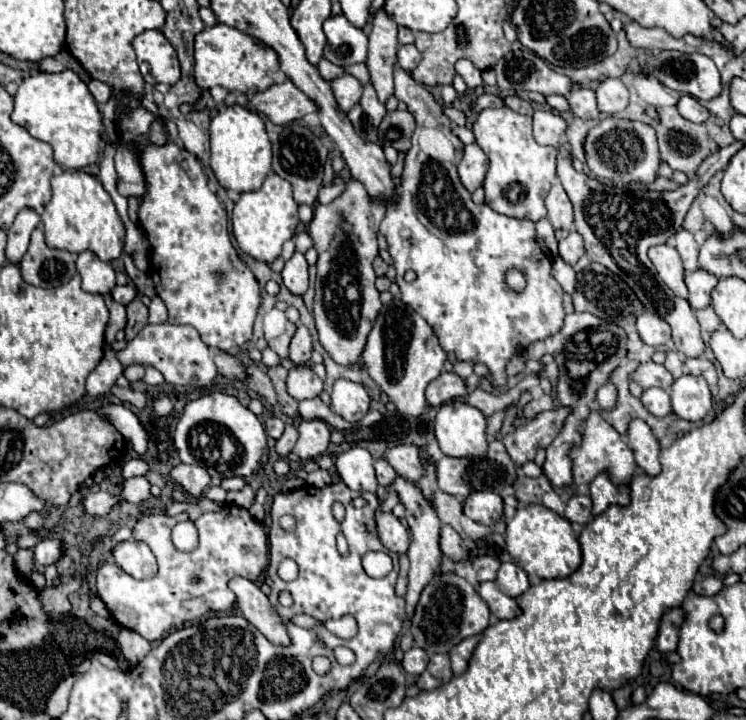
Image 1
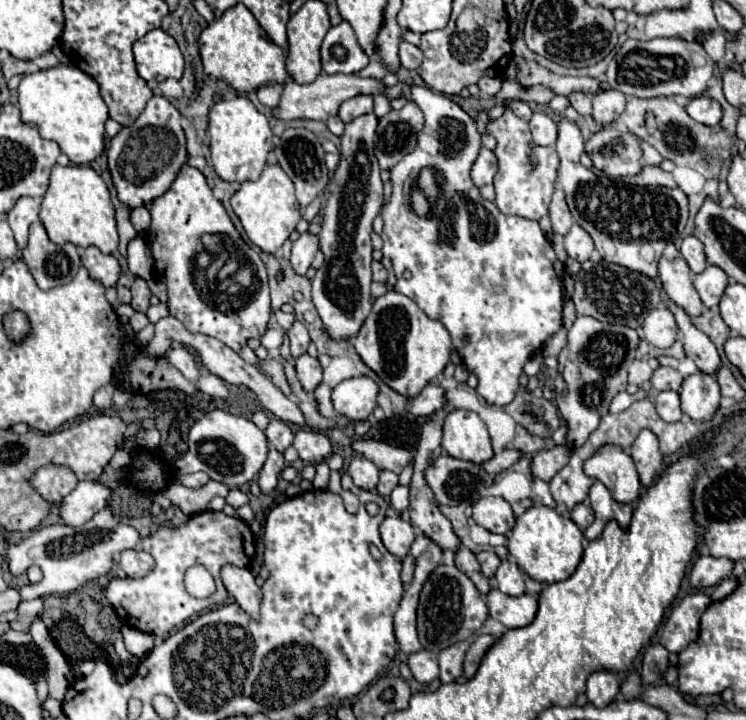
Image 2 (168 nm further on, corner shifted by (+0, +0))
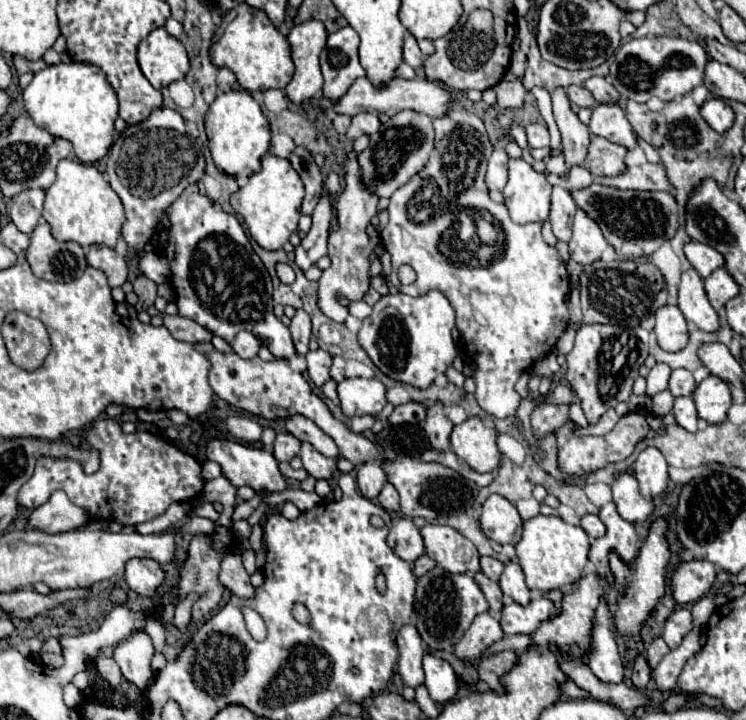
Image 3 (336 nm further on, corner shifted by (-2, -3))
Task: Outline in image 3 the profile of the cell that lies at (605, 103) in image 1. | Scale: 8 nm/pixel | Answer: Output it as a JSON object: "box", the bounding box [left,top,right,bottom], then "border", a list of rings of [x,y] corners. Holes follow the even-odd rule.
{"box":[588,103,636,149],"border":[[[616,103],[594,107],[588,127],[590,127],[592,135],[604,137],[604,139],[608,139],[612,143],[618,143],[618,145],[624,145],[628,149],[636,147],[634,129],[628,123],[622,107],[616,105]]]}

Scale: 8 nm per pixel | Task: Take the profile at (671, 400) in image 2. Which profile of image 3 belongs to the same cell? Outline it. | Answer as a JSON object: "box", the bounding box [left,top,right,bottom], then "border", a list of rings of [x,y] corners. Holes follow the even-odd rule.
{"box":[674,397,698,433],"border":[[[676,397],[674,401],[674,417],[680,427],[696,433],[698,431],[698,413],[692,397]]]}

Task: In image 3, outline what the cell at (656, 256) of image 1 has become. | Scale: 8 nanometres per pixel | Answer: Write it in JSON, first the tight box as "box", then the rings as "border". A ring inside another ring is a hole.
{"box":[678,269,720,333],"border":[[[694,269],[682,273],[682,281],[678,289],[678,307],[684,313],[686,321],[692,321],[698,329],[710,333],[720,329],[718,313],[710,305],[708,295],[704,291],[704,279]]]}

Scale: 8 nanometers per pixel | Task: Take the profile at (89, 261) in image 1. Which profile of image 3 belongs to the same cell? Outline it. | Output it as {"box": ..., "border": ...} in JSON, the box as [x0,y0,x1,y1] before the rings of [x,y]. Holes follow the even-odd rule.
{"box":[86,245,128,287],"border":[[[92,245],[86,251],[86,259],[88,259],[88,265],[106,273],[110,287],[120,287],[126,281],[126,275],[128,275],[126,261],[120,255],[116,255],[114,249],[106,245]]]}

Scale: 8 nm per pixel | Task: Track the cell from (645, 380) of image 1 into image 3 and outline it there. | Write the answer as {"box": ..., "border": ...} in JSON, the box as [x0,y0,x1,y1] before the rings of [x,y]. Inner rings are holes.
{"box":[670,369,696,397],"border":[[[676,369],[670,377],[670,391],[674,397],[690,397],[696,391],[696,381],[692,377],[692,371],[688,369]]]}

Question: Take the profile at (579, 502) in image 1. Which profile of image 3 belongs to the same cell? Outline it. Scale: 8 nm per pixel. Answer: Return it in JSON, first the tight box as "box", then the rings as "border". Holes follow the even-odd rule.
{"box":[580,515,604,539],"border":[[[584,515],[580,519],[580,525],[588,533],[590,539],[596,539],[596,537],[602,537],[604,535],[604,523],[596,515]]]}

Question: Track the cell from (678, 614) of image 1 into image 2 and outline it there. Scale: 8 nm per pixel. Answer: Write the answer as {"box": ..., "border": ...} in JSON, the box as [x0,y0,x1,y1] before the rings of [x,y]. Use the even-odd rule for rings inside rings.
{"box":[662,592,710,652],"border":[[[704,592],[688,594],[680,604],[676,604],[670,612],[670,616],[664,622],[662,630],[662,646],[668,652],[680,652],[684,650],[692,640],[698,636],[700,616],[710,604],[710,596]]]}

